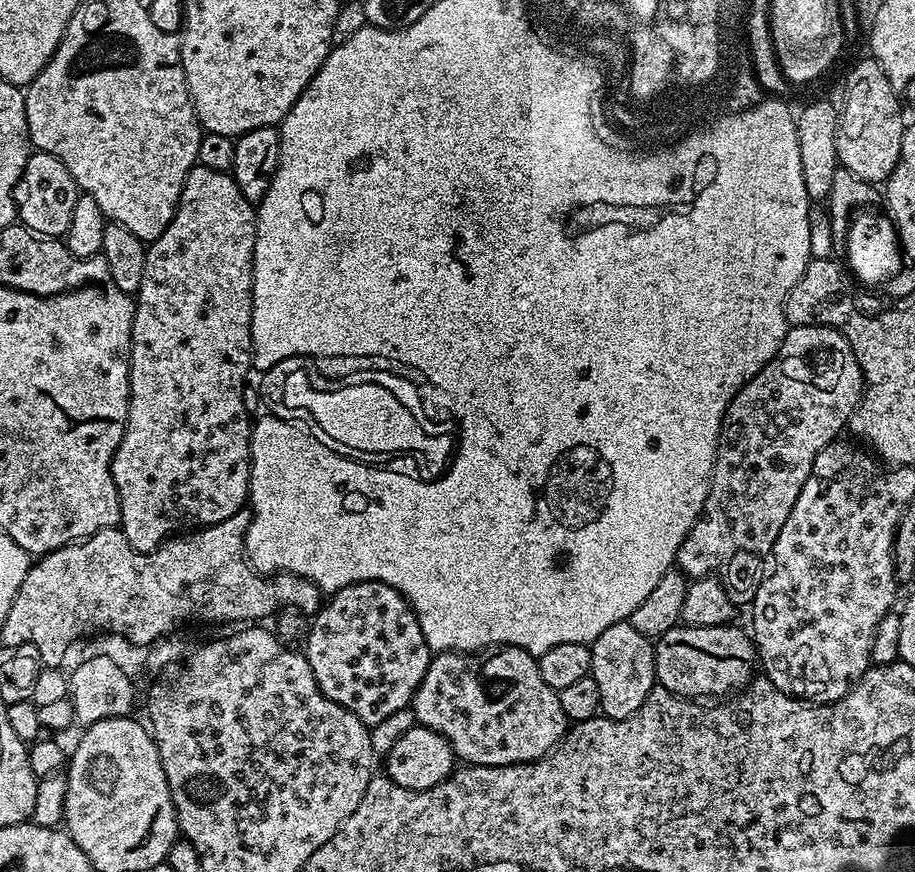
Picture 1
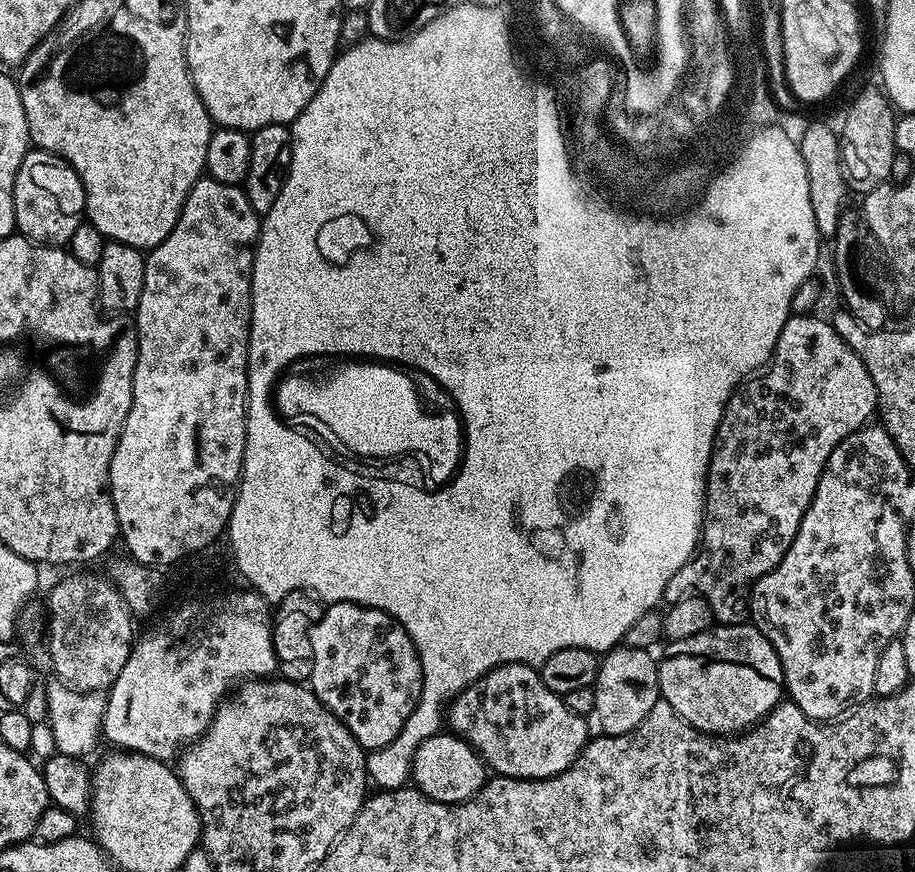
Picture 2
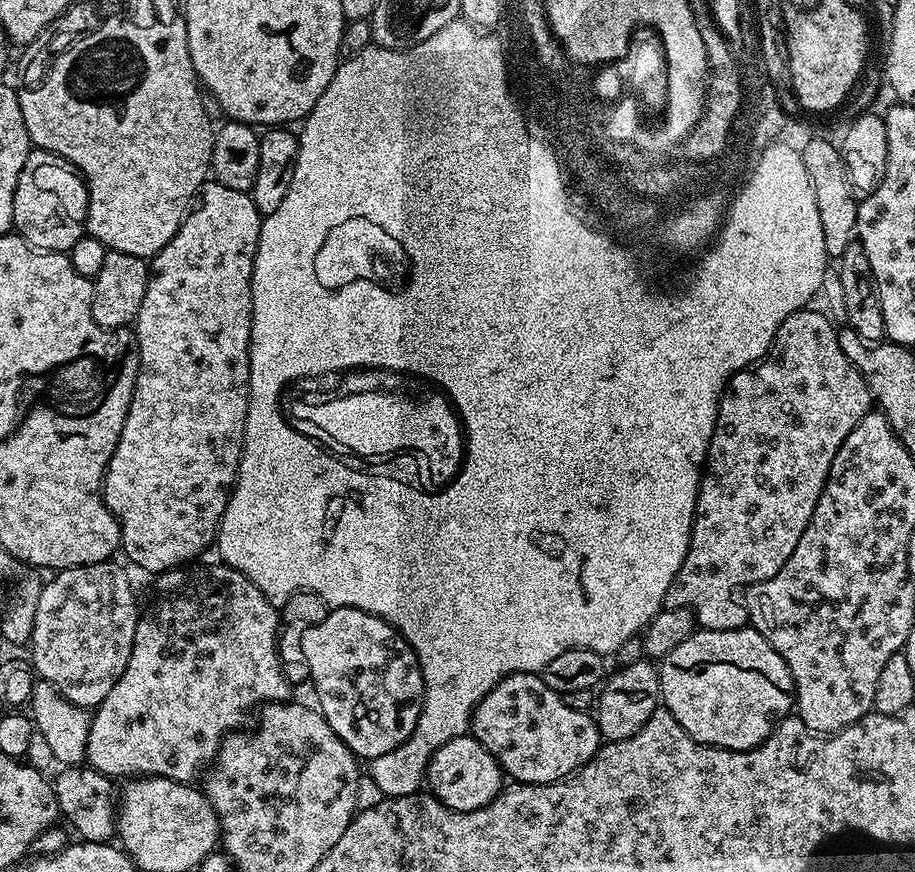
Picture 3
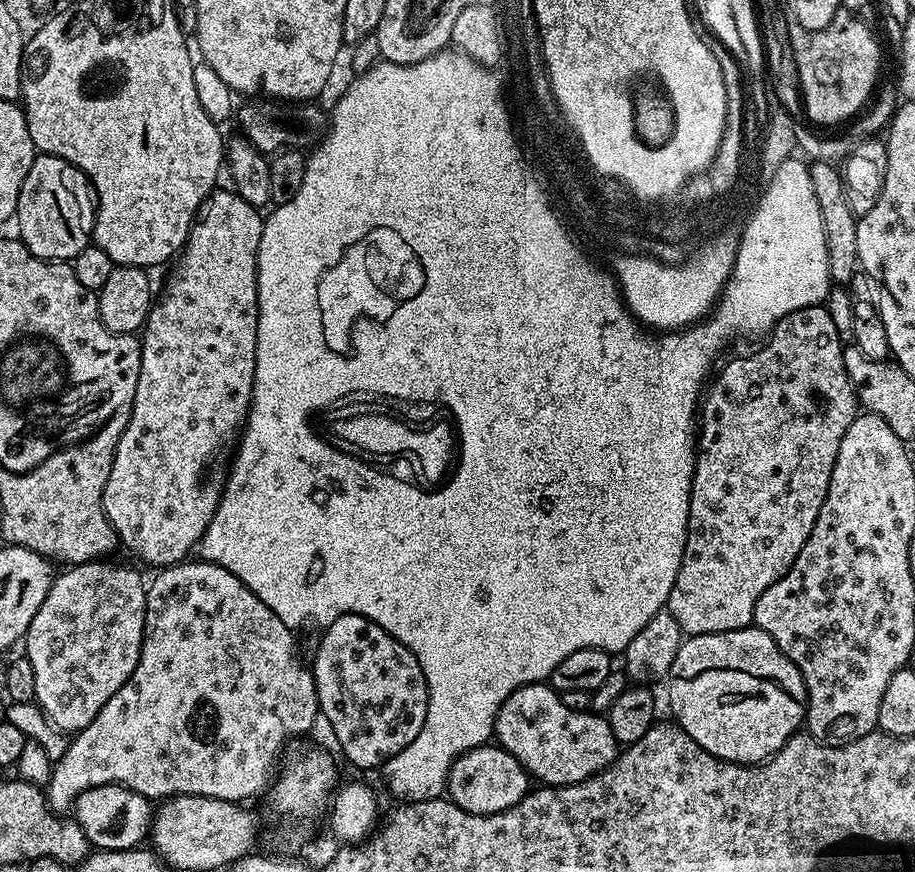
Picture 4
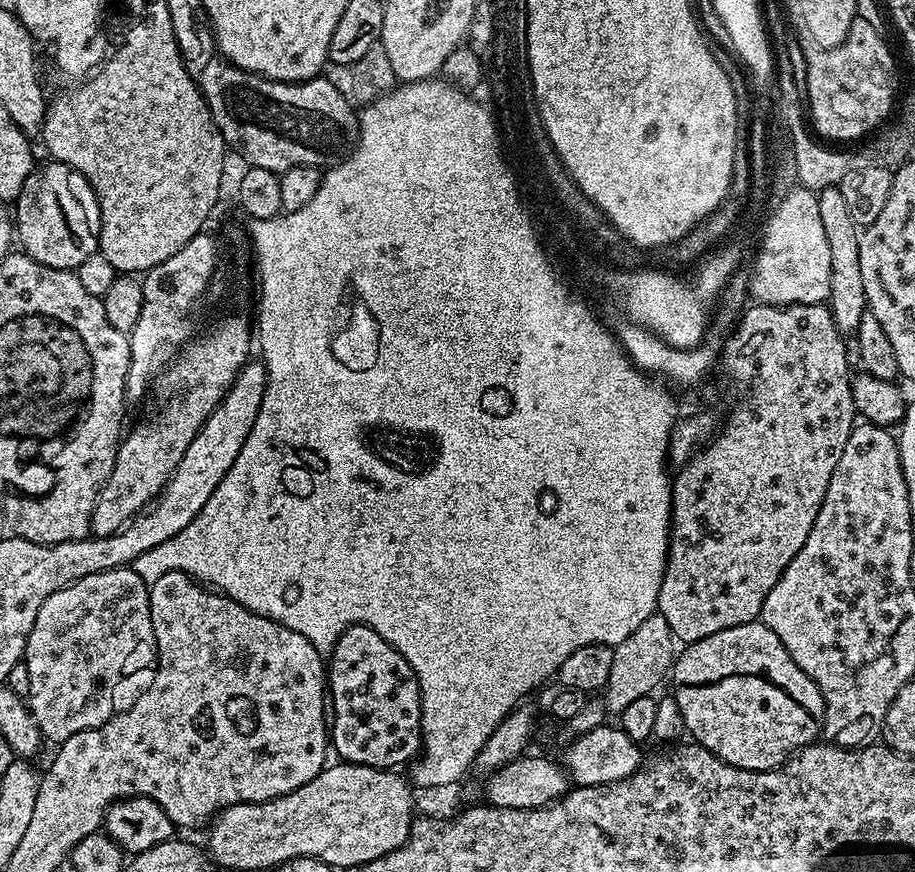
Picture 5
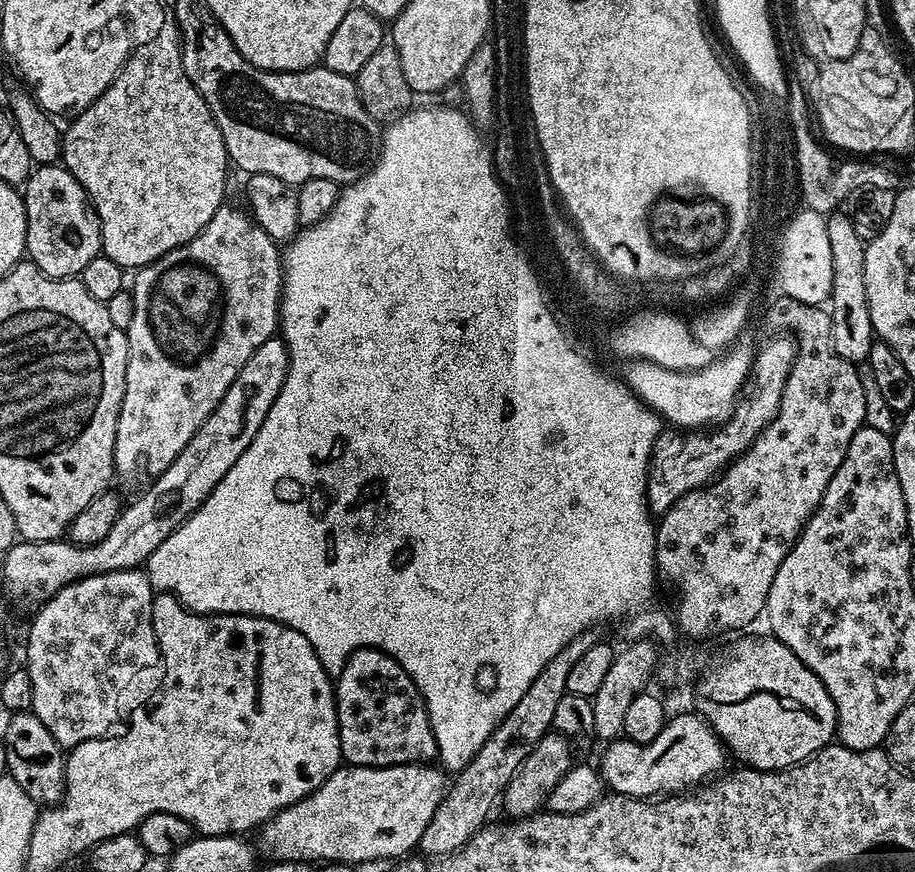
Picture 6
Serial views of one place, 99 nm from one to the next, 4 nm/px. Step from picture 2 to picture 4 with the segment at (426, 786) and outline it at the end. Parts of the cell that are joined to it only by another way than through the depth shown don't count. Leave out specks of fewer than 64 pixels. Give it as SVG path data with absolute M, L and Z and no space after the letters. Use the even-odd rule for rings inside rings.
M489 742L462 754L448 771L447 799L470 814L498 814L514 806L530 791L528 771L506 749Z

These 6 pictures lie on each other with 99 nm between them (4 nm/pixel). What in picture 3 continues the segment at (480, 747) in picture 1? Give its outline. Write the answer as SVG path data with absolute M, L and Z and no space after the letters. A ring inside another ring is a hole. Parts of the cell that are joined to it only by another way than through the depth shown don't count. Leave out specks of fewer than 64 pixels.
M534 672L510 674L497 682L490 690L490 694L486 694L486 698L482 698L482 702L478 702L478 706L473 710L470 732L471 735L476 737L478 743L499 762L505 777L511 778L517 784L552 784L556 780L565 780L568 776L572 775L577 768L582 767L586 762L590 762L590 758L594 758L594 754L600 749L602 743L600 730L596 726L595 719L593 719L589 713L570 710L570 706L566 706L563 696L554 690L550 690L550 686L546 686L543 675Z

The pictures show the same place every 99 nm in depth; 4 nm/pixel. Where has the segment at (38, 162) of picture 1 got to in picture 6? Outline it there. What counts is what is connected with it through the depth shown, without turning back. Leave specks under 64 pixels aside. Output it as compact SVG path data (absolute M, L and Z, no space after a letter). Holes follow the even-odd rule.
M59 163L45 164L37 167L35 171L29 175L28 179L22 185L22 195L24 198L24 209L26 210L26 256L31 263L37 264L48 276L57 278L76 278L79 277L80 271L86 266L86 262L90 262L90 258L101 255L100 247L100 220L96 216L96 209L92 207L92 201L88 195L84 193L84 187L77 182L74 174L70 174L68 169Z

